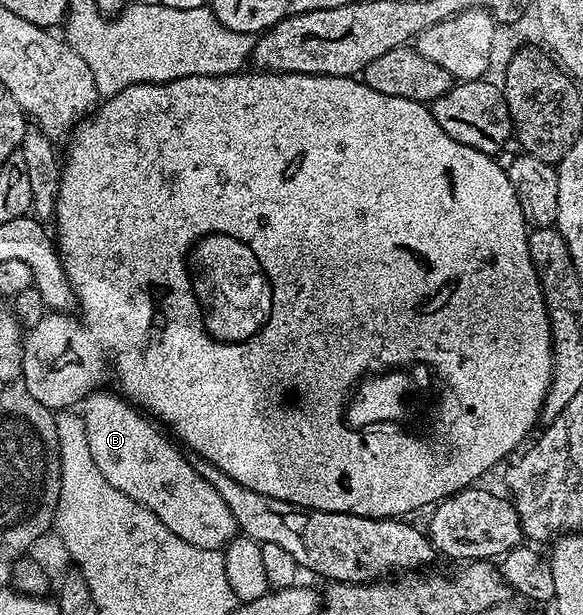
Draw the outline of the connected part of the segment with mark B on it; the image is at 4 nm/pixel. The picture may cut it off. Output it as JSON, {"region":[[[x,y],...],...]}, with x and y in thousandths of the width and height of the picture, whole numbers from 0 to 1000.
{"region":[[[178,637],[153,639],[144,647],[141,676],[154,740],[161,740],[182,785],[254,826],[305,876],[319,876],[333,889],[383,894],[408,862],[381,805],[333,766],[328,748],[286,709],[281,712],[252,676],[238,678],[238,670],[208,644]]]}

